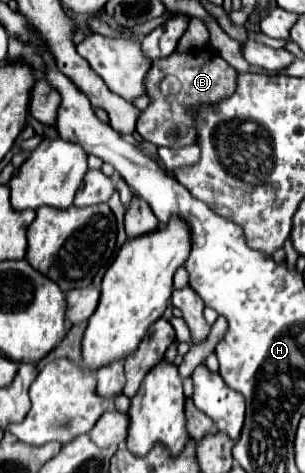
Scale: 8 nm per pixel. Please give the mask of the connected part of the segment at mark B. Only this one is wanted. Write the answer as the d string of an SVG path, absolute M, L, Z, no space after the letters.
M207 48L195 50L195 54L171 54L171 58L161 58L159 62L153 62L151 70L145 78L145 90L149 96L149 106L141 112L137 120L137 132L143 136L143 140L155 144L155 146L185 146L195 142L195 128L193 128L193 110L195 104L215 104L235 92L235 68L231 68L213 48L211 52Z

